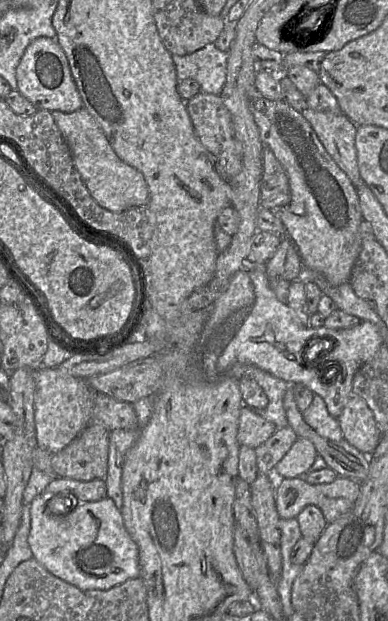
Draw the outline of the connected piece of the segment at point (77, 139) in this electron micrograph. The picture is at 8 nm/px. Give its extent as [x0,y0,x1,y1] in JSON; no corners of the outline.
[51,107,149,212]

